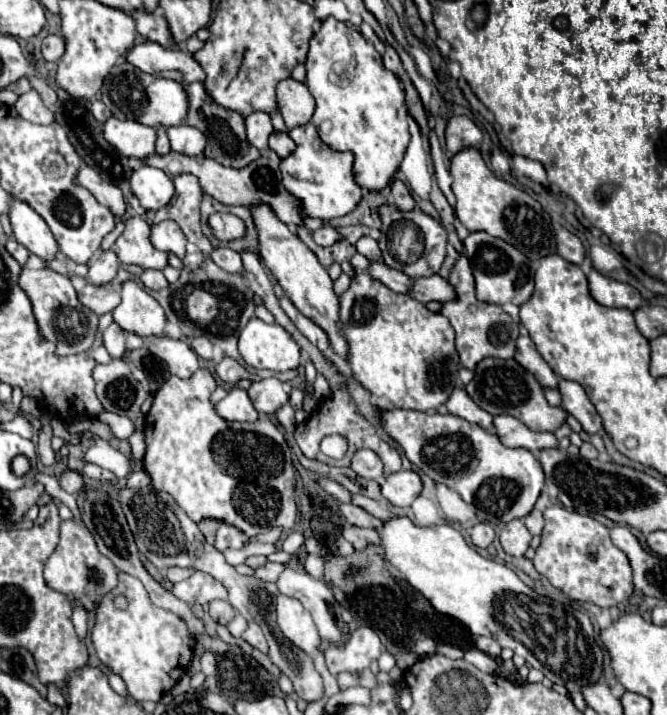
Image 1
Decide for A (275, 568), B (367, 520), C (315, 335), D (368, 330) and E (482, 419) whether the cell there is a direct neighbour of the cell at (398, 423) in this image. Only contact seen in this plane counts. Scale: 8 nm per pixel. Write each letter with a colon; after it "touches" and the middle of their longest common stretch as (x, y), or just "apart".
A: apart
B: apart
C: apart
D: touches (415, 409)
E: touches (472, 423)

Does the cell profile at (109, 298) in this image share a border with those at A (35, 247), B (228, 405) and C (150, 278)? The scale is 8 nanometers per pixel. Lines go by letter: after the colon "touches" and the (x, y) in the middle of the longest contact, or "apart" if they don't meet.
A: apart
B: apart
C: apart

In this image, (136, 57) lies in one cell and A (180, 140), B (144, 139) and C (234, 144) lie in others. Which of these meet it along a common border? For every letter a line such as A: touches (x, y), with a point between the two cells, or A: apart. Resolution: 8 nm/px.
A: apart
B: apart
C: touches (194, 81)

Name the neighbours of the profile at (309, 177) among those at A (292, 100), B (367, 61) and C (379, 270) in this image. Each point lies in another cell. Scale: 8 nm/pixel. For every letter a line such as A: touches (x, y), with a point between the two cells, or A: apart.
A: touches (299, 125)
B: touches (340, 151)
C: apart

